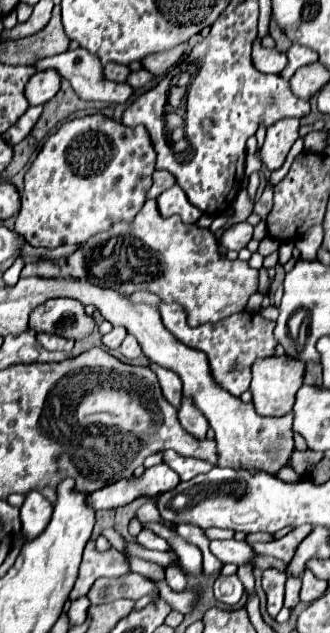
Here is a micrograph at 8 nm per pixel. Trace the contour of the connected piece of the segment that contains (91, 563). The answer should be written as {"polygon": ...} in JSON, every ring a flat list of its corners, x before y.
{"polygon":[[90,540,84,548,84,558,80,564,80,576,70,592,70,600,76,600,80,596,86,596,88,590,92,588,92,584,100,578,100,576,108,576,108,578,118,578,128,574,128,560,114,548,98,552,94,546,94,540]]}

